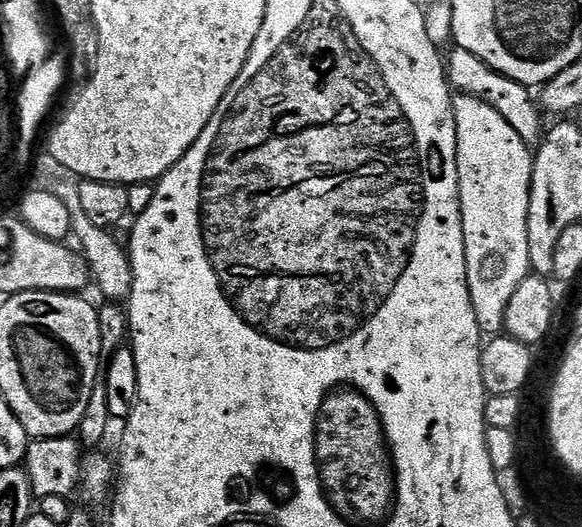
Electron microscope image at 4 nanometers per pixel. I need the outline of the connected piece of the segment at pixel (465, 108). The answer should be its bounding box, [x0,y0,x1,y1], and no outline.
[452,95,534,334]

